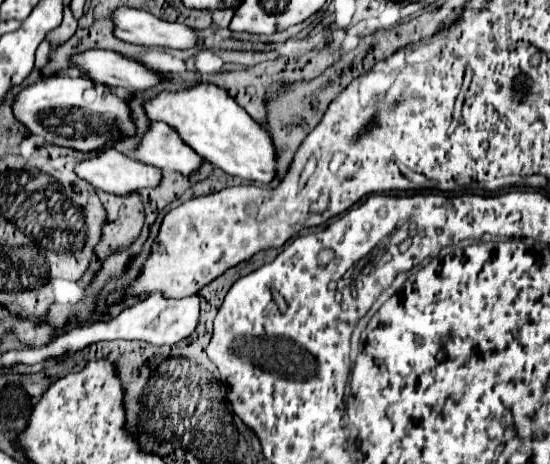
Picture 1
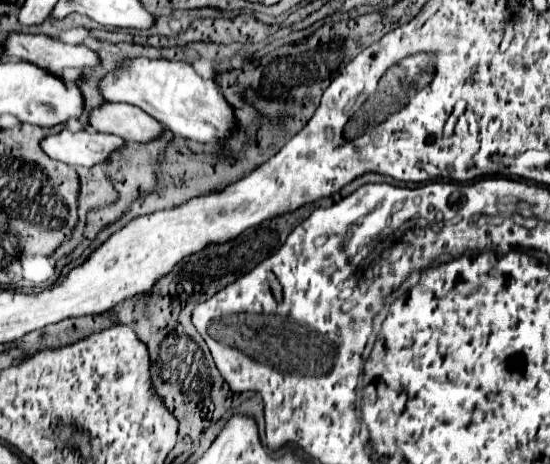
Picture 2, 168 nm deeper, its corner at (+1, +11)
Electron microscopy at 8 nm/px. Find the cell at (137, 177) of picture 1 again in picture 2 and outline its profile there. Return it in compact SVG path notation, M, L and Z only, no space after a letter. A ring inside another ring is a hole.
M63 129L57 135L45 137L39 145L49 157L57 161L63 161L71 167L87 167L105 163L113 151L125 145L125 141L121 137L99 133L93 129L81 129L75 133Z

